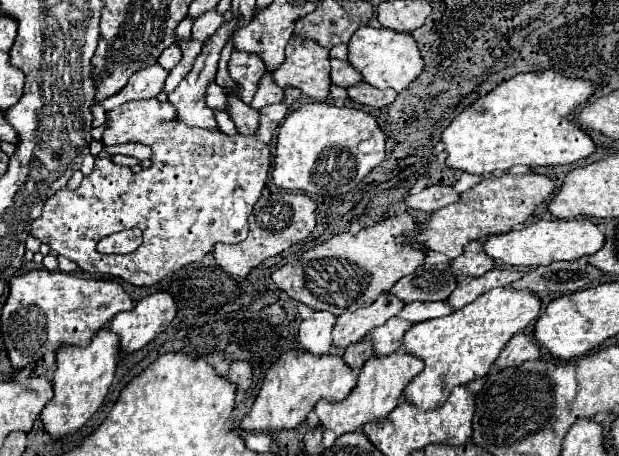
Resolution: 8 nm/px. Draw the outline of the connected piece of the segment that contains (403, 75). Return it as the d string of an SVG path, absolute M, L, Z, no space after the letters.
M362 25L348 43L348 63L362 75L366 83L378 89L392 87L396 91L402 91L408 87L424 69L424 61L420 57L418 45L410 33L398 33L384 27L370 27Z

